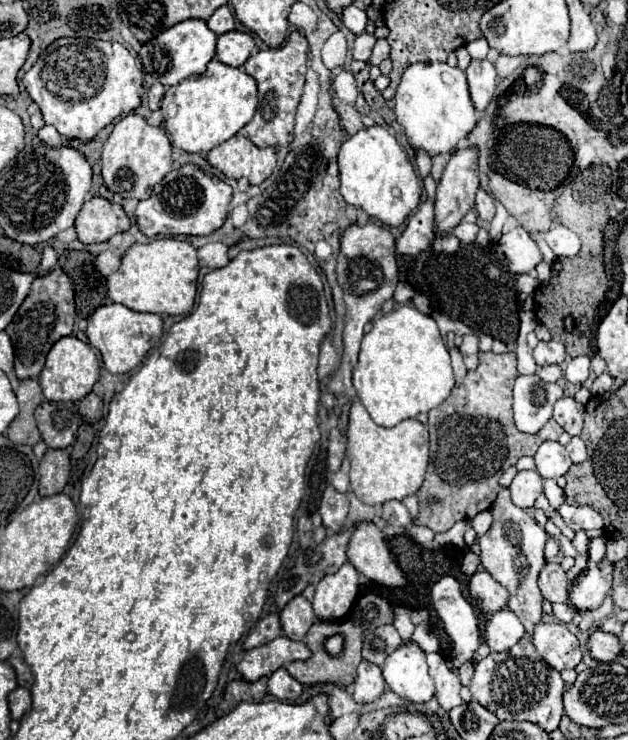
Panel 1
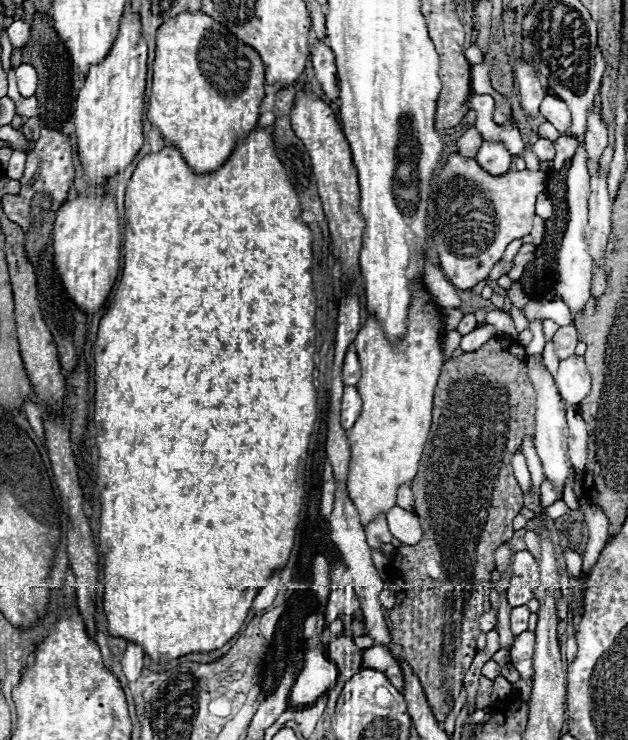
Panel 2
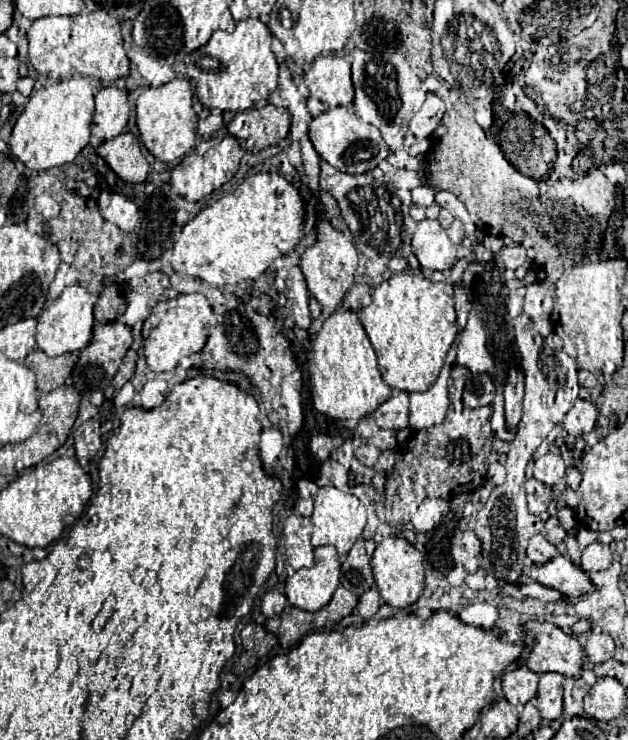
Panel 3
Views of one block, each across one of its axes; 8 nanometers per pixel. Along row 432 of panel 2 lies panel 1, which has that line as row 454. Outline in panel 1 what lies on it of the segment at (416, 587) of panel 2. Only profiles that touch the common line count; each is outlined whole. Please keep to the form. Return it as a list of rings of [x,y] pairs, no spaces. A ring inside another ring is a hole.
[[[480,352],[478,354],[478,368],[470,370],[462,382],[462,386],[454,388],[446,402],[438,408],[428,412],[428,430],[430,430],[430,462],[426,470],[426,480],[418,490],[418,504],[420,514],[414,518],[414,524],[428,526],[434,532],[450,530],[458,520],[472,520],[478,512],[490,510],[496,494],[502,490],[498,484],[502,472],[518,462],[522,456],[534,456],[538,446],[544,440],[558,440],[562,428],[556,420],[550,420],[538,434],[522,434],[512,420],[512,386],[518,376],[516,370],[516,354],[494,354],[494,352]],[[436,496],[440,502],[436,506],[428,504],[428,498]]]

